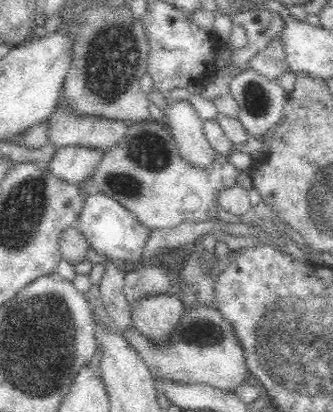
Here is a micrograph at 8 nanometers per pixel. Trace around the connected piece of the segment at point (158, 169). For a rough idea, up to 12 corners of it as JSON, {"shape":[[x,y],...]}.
{"shape":[[132,123],[103,154],[92,189],[139,222],[223,218],[217,195],[240,171],[202,172],[170,130]]}

